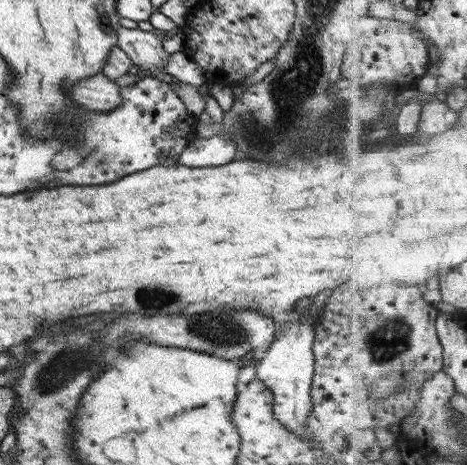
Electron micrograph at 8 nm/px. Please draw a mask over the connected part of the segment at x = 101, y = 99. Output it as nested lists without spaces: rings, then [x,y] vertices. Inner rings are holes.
[[[102,72],[76,81],[68,89],[68,97],[82,109],[90,112],[106,112],[121,103],[119,86],[105,77]]]

